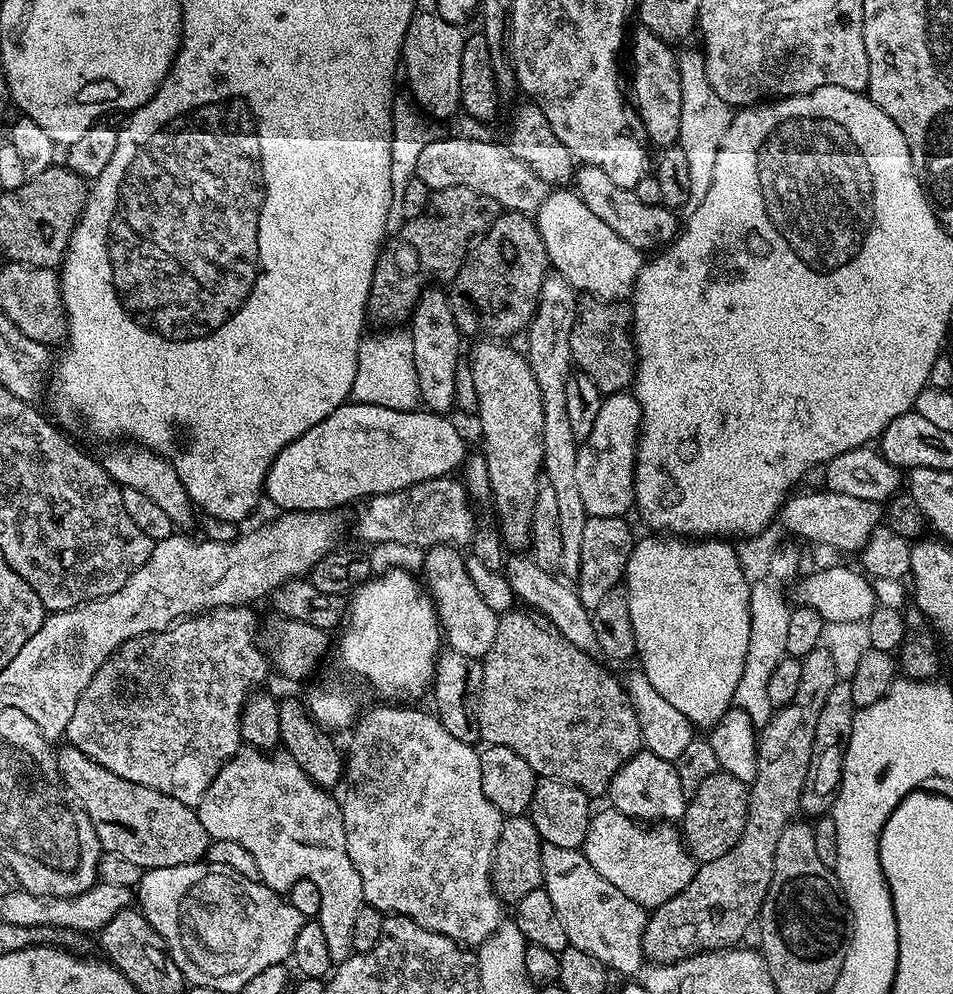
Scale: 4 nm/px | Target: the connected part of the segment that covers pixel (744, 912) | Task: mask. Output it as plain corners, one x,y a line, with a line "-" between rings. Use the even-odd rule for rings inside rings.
816,647
800,660
802,666
801,683
794,694
794,702
785,708
773,711
765,728
759,729
757,746
757,776
750,783
748,794
748,817
742,830
742,838
722,858
706,862
697,867
693,880
676,897
664,905
651,909
648,925
644,928
642,946
644,955
654,964
673,964
685,960
687,956
697,956
700,952
714,952
718,948
735,948
748,932
748,927
757,923
760,908
764,905
770,890
770,878
774,874
775,851
782,832
794,820
800,806
800,795
810,770
810,754
814,746
814,726
818,726
818,713
826,706
826,697
834,690
837,677
834,661
828,650

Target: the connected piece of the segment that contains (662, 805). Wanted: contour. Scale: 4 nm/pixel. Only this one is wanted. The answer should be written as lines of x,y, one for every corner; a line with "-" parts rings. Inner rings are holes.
647,750
636,752
618,770
618,774
614,774
606,796
612,799
609,800
611,807
637,822
680,822
684,818
686,794
682,790
682,782
678,782
675,763

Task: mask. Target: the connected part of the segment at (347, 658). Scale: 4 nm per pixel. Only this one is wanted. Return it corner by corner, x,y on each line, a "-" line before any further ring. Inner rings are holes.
400,568
373,575
351,593
346,608
340,660
354,675
368,680
369,686
377,688
384,698
427,693
436,674
436,658
442,651
436,606
427,587
414,577
411,571

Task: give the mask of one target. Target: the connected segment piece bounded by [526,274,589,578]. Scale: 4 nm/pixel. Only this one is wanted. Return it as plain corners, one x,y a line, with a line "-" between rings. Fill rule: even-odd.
550,274
542,282
536,313
526,329
528,365
530,370
534,370
538,391
542,394
542,472
550,478
550,486
558,501
558,534
562,538
559,571
565,572
565,577
572,576
571,578
580,575
582,533
589,517
586,506
582,506
582,494
578,491
578,442
574,438
574,429
570,426
570,417
566,414
566,378
574,368
570,354
570,330
574,326
577,307
576,289
566,282
566,278

